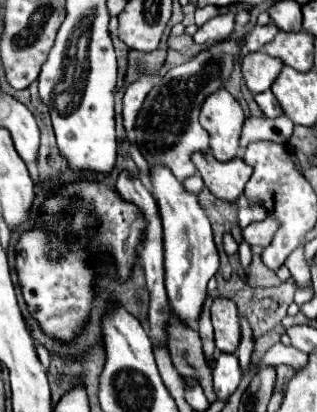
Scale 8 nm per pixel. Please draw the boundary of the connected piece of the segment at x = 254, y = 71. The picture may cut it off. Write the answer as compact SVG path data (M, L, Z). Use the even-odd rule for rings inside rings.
M251 52L241 58L241 74L245 78L247 88L253 94L265 92L271 88L275 78L279 76L283 62L279 58L271 58L265 52Z

